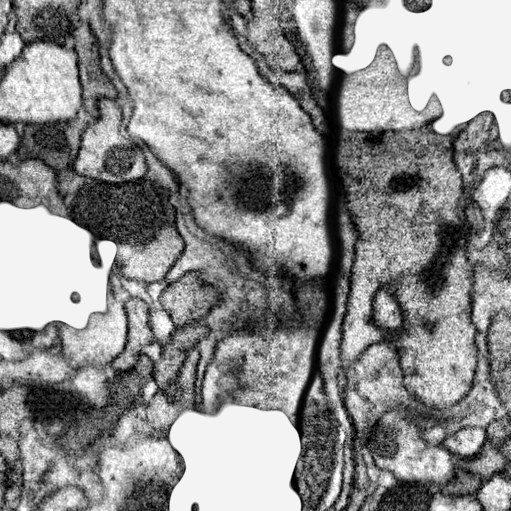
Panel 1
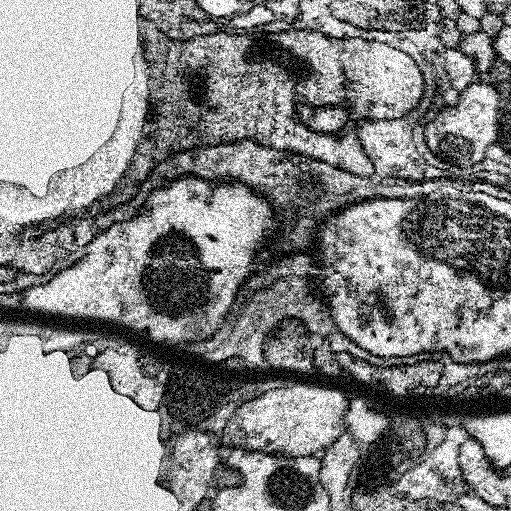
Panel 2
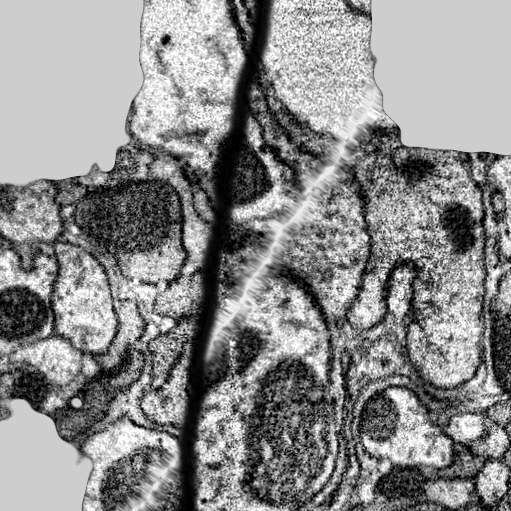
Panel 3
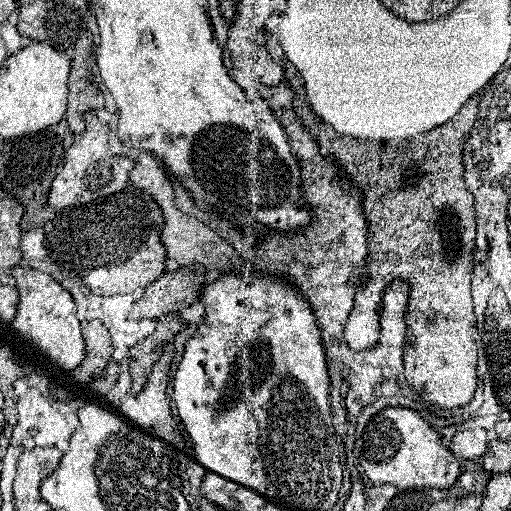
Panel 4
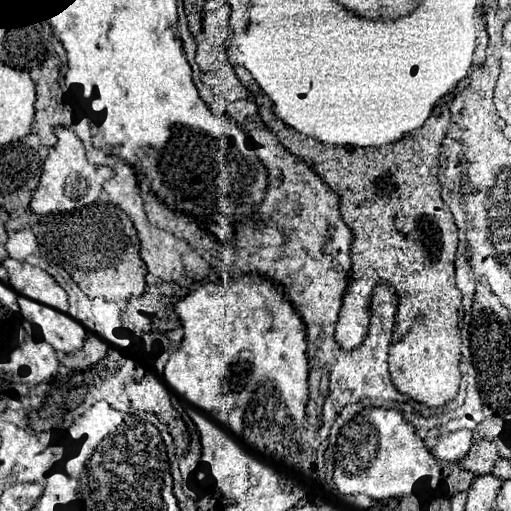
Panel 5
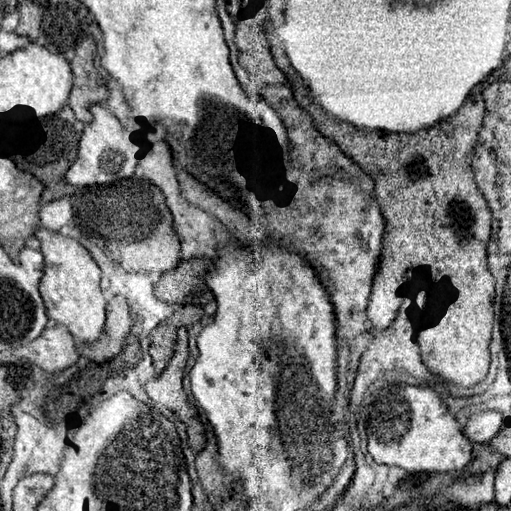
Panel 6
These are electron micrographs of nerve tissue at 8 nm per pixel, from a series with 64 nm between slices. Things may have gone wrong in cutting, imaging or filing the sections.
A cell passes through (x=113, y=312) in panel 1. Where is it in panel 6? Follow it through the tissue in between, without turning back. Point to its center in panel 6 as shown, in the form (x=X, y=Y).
(x=70, y=289)

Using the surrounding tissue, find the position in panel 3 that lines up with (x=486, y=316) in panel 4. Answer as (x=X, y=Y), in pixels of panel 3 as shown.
(x=498, y=289)

